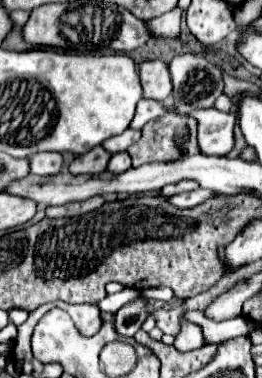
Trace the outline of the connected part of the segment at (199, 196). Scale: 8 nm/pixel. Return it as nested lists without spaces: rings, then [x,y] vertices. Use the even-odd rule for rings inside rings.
[[[198,188],[194,192],[182,192],[182,194],[174,194],[168,198],[168,202],[176,208],[194,208],[198,204],[202,204],[202,200],[214,196],[212,192],[206,192],[204,188]]]

